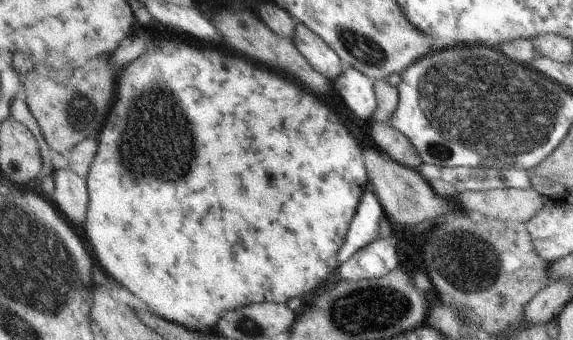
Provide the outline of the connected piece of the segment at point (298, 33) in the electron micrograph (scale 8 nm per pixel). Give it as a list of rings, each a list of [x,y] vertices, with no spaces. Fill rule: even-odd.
[[[296,23],[294,36],[291,39],[304,59],[329,81],[344,73],[345,64],[339,54],[307,26]]]

